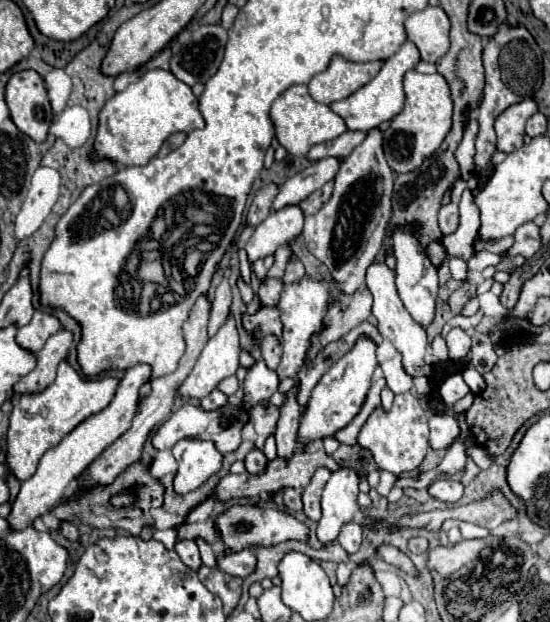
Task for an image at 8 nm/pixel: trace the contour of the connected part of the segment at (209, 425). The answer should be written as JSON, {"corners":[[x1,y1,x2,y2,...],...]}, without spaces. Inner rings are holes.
{"corners":[[185,404,183,408,179,408,169,420,165,420,153,434,151,444,157,450,167,450,171,448,175,442,183,440,183,438,195,438,195,440,211,440,215,444,215,448,219,448,219,452,233,452,239,448,241,444,241,430,245,426,245,422,249,420,249,414,239,410,239,406,223,406,219,410,207,412,199,406,191,406]]}

